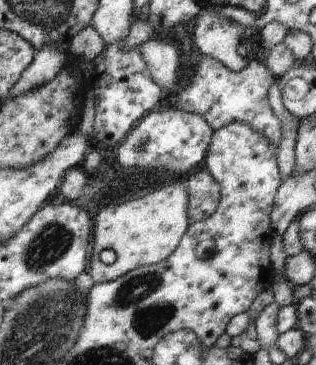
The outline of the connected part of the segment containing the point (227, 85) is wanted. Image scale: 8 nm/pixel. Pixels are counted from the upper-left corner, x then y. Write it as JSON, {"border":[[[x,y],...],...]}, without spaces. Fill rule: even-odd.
{"border":[[[259,53],[251,54],[249,62],[240,70],[229,70],[216,58],[203,54],[194,61],[194,68],[191,82],[177,93],[177,108],[180,111],[200,114],[214,131],[231,123],[246,124],[251,130],[267,137],[276,155],[282,141],[282,126],[268,104],[268,90],[276,77],[263,63]]]}

